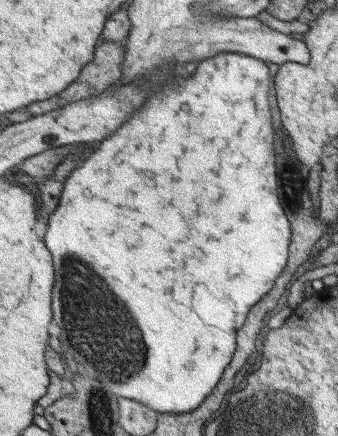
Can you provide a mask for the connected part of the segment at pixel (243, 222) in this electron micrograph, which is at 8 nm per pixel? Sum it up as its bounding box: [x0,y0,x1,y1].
[47,52,292,413]

